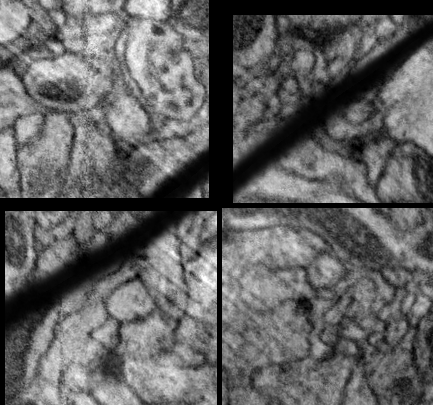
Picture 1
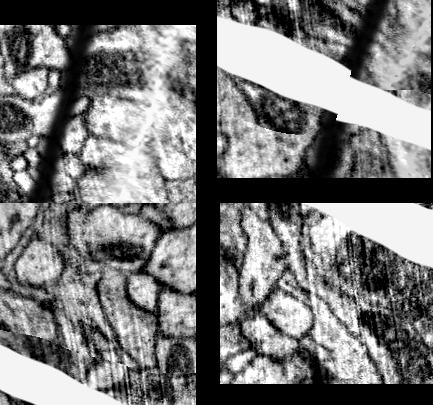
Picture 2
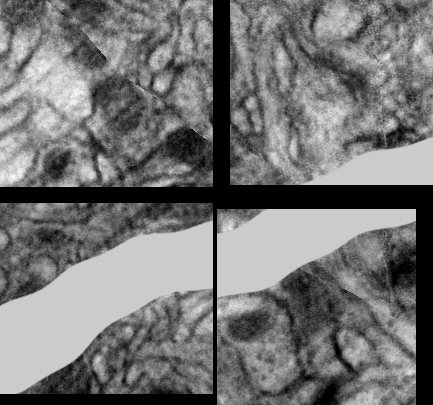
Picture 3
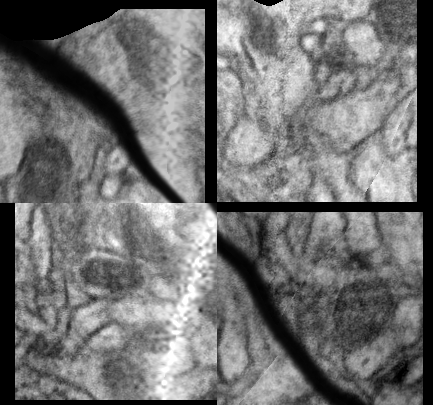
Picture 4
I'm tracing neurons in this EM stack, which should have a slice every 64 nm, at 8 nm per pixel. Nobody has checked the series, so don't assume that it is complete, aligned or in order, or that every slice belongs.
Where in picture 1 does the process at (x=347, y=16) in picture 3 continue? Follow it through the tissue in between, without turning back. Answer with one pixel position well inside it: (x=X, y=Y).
(x=129, y=122)

